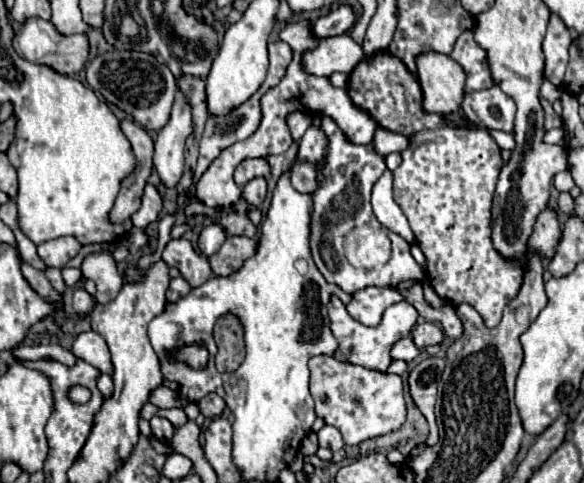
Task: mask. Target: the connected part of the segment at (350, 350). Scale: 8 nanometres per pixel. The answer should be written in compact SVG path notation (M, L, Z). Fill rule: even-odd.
M330 296L328 318L330 318L330 330L332 330L334 338L338 340L338 350L334 352L336 360L358 364L358 366L364 366L364 368L370 368L370 370L378 370L378 372L386 372L386 368L392 362L390 344L394 344L394 340L400 340L400 338L410 334L412 326L418 320L418 312L416 312L416 308L412 304L396 302L390 308L386 308L378 328L366 328L364 324L358 324L356 320L350 320L350 316L348 316L344 304L340 302L340 298Z

